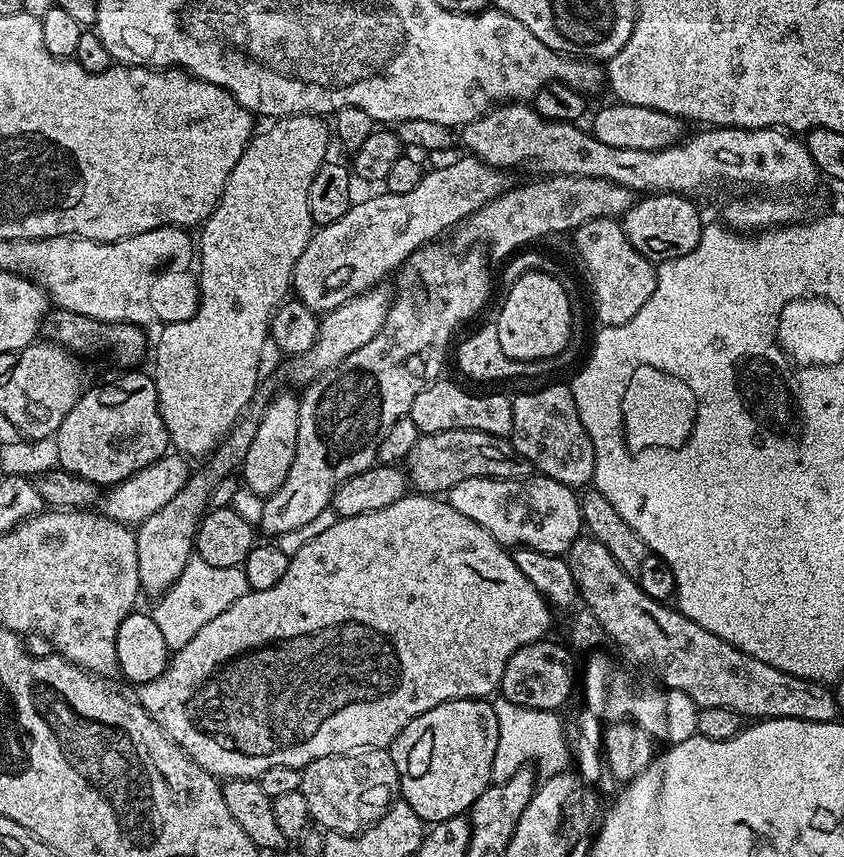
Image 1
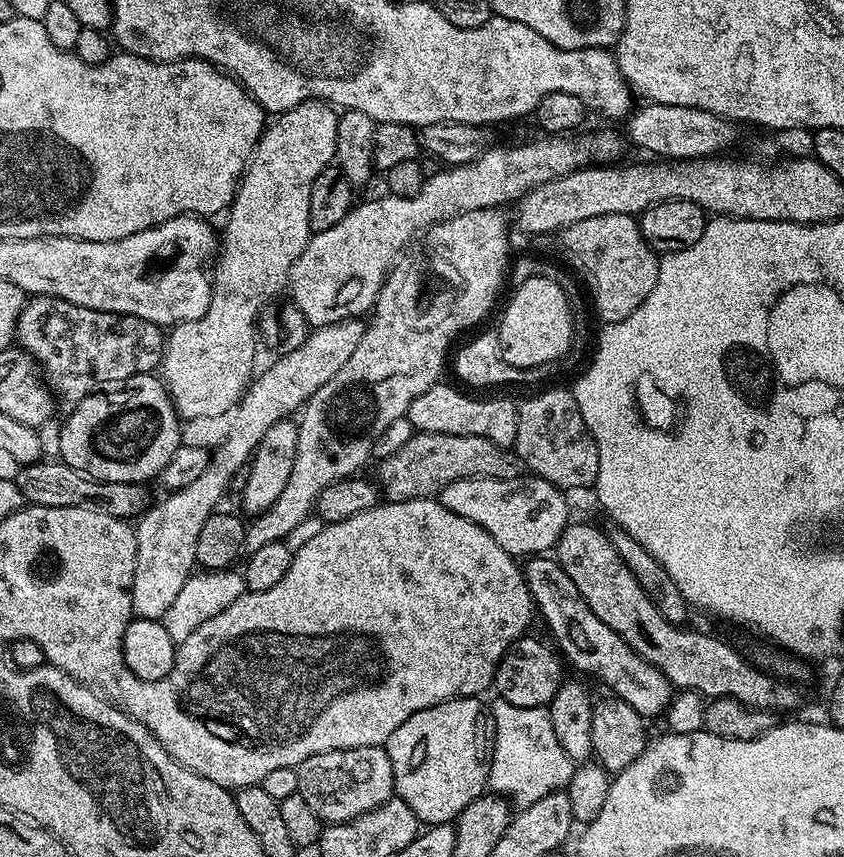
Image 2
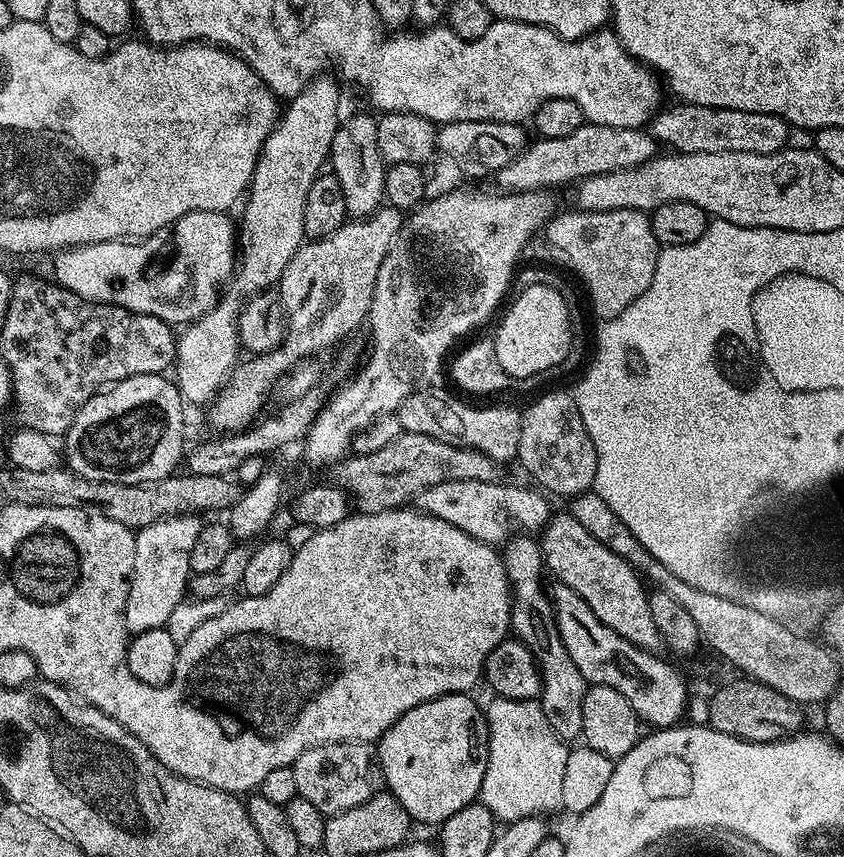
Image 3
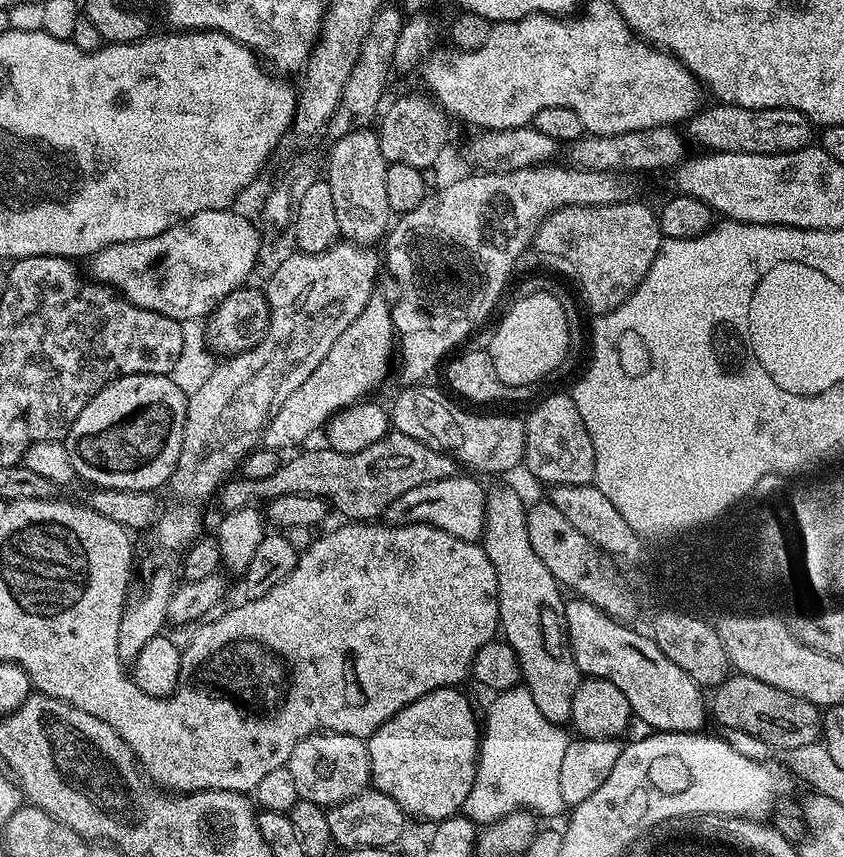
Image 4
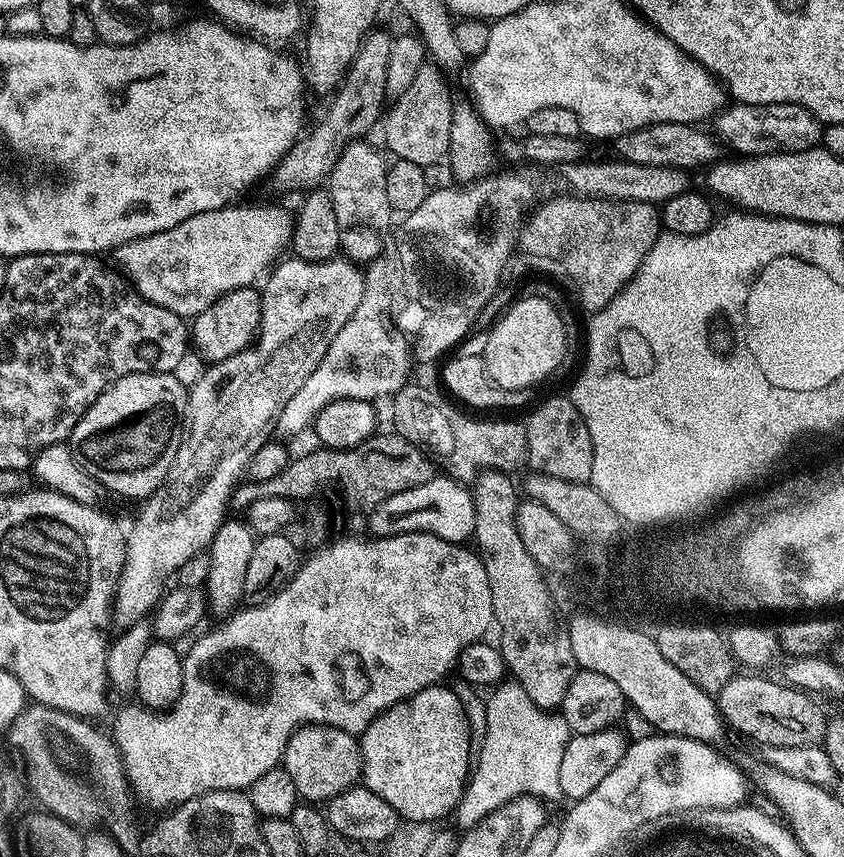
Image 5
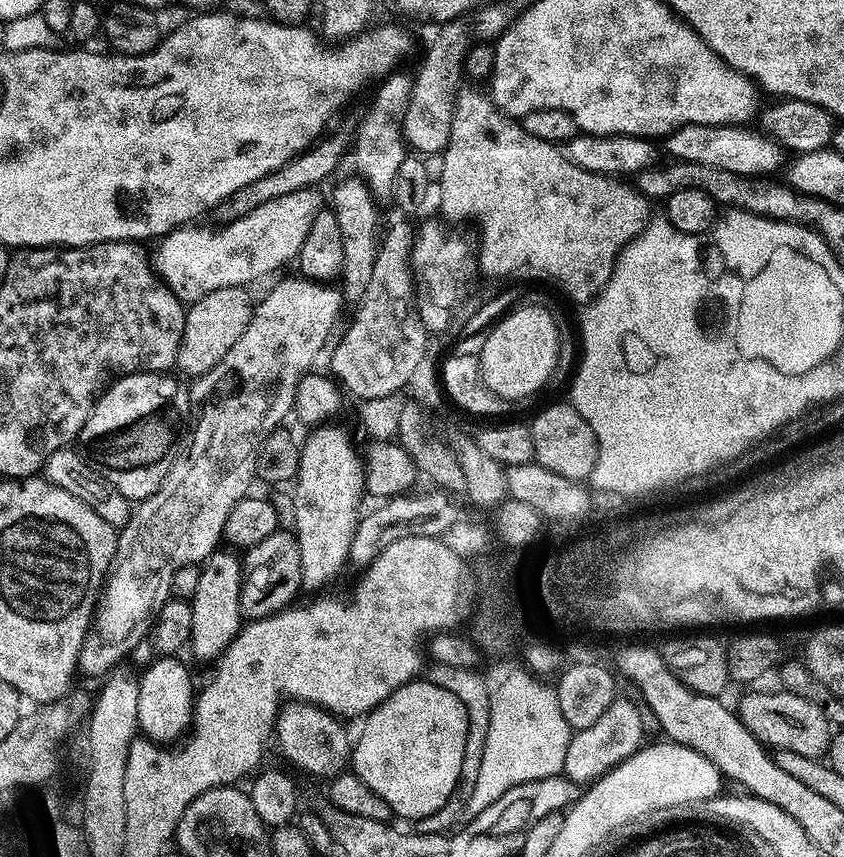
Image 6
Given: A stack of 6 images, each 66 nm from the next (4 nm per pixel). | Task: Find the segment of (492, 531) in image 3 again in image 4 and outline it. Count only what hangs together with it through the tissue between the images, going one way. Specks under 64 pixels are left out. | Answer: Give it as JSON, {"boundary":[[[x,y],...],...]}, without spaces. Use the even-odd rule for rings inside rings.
{"boundary":[[[457,474],[450,478],[442,478],[438,482],[426,482],[422,486],[414,486],[414,490],[406,490],[402,498],[394,498],[385,510],[383,519],[389,525],[429,524],[438,530],[446,530],[454,538],[462,538],[473,542],[484,535],[484,493],[485,485],[480,485],[475,475]]]}

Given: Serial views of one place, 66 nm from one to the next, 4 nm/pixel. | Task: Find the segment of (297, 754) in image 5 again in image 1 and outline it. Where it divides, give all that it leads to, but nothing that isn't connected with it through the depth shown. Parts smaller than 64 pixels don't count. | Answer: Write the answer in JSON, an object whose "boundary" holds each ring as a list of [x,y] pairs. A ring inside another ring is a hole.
{"boundary":[[[362,748],[358,752],[346,754],[330,754],[326,758],[314,758],[303,768],[300,774],[300,792],[306,798],[311,819],[324,827],[325,833],[337,832],[347,836],[355,836],[363,832],[400,796],[400,779],[394,766],[394,758],[388,748]]]}

